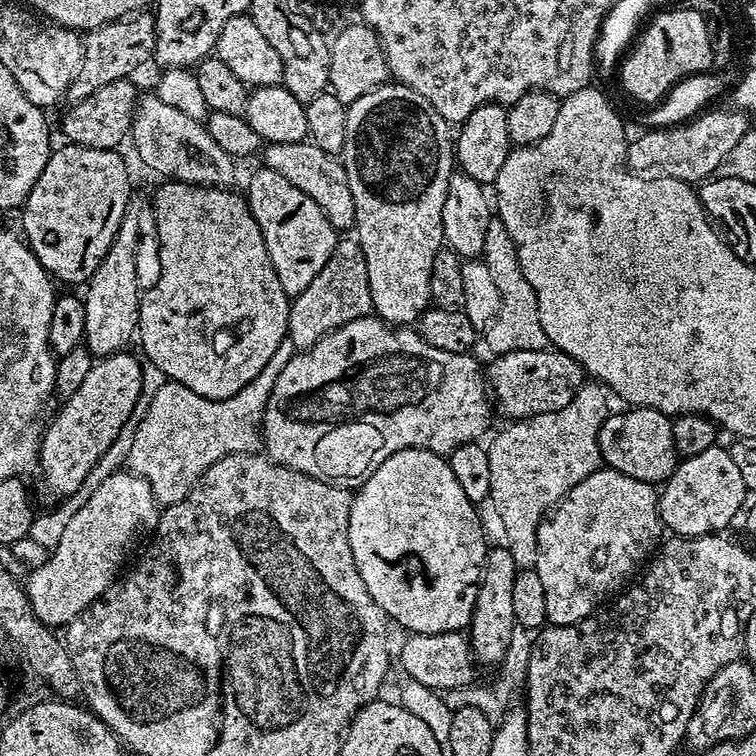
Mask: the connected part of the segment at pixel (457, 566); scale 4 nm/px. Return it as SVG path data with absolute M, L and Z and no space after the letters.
M421 448L398 450L398 454L390 454L386 462L378 465L359 488L360 493L353 495L350 506L348 537L354 566L358 566L358 574L362 574L366 590L370 590L370 598L382 606L389 620L400 622L412 634L467 629L476 605L473 589L480 583L490 544L484 541L477 505L472 504L462 486L458 486L458 478L454 478L447 459Z

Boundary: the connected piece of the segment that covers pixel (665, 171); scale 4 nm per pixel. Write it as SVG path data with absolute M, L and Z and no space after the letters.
M714 109L679 125L643 131L642 136L629 143L627 167L638 174L657 174L691 184L709 179L716 172L718 163L730 154L750 130L749 117L739 109Z

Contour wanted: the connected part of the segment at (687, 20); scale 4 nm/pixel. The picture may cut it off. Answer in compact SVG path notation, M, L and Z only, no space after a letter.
M683 6L666 11L657 11L643 25L638 39L618 68L618 77L624 83L625 90L634 99L641 100L644 106L662 101L680 80L707 73L713 67L710 36L703 14Z

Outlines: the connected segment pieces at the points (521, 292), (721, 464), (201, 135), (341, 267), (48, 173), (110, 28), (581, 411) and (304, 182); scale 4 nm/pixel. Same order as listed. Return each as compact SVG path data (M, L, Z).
M498 218L492 219L490 230L486 230L486 246L482 259L486 266L490 266L490 275L494 277L500 295L498 318L486 330L488 348L492 354L549 347L546 330L542 330L542 318L538 318L538 298L534 298L534 290L530 282L526 282L526 274L522 274L516 243Z
M727 447L702 450L702 454L683 457L672 477L659 489L660 523L667 531L669 528L672 536L720 534L736 515L736 519L741 515L744 496L748 495L748 487L742 482L742 474Z
M154 94L148 96L141 95L136 101L136 112L132 116L132 130L130 133L130 144L136 147L136 156L149 168L152 172L157 172L158 175L164 176L160 178L167 178L172 182L179 182L182 184L199 184L202 188L228 188L236 180L236 168L233 157L226 154L226 150L222 150L222 146L218 146L218 142L214 142L214 138L210 138L207 127L201 121L190 118L190 114L182 114L182 110L177 110L174 106L166 106L166 102L162 102L162 98L158 98Z
M341 239L330 254L326 266L318 270L314 282L302 290L302 294L291 297L288 305L287 339L294 342L297 350L314 347L318 341L354 318L362 318L372 312L370 282L366 270L366 258L355 239Z
M61 143L46 162L46 170L38 174L34 190L22 206L24 212L23 239L31 248L49 276L64 284L87 285L88 279L98 270L102 258L116 240L120 223L124 220L128 208L128 195L132 192L132 180L128 177L128 164L119 155L119 151L107 148L98 150L81 144Z
M145 10L125 19L103 24L101 28L93 28L92 31L83 33L82 39L82 66L78 70L76 81L68 87L66 93L67 99L72 102L90 98L94 90L131 77L135 68L140 68L147 60L153 59L156 50L156 17L151 11Z
M581 390L570 406L562 406L562 410L511 421L507 425L509 428L502 429L492 444L487 445L490 458L488 500L500 519L503 543L513 555L517 569L535 568L538 526L571 488L602 467L598 430L610 415L609 397L603 391L588 391Z
M308 140L298 142L282 142L281 144L265 143L262 148L263 167L274 170L286 178L302 194L314 198L320 209L326 214L326 218L337 228L351 229L356 223L356 211L354 210L354 194L350 194L350 178L344 169L343 159L319 149Z

